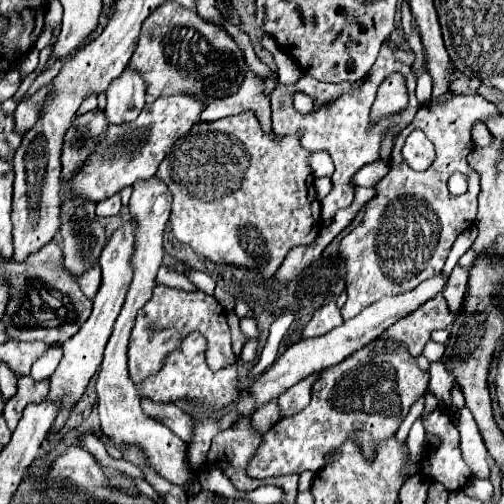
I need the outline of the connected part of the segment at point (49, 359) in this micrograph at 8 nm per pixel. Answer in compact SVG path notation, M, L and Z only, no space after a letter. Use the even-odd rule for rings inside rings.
M49 346L49 350L33 364L31 368L31 376L35 380L43 380L47 376L51 376L57 368L57 364L61 362L61 356L63 356L63 350L59 346Z

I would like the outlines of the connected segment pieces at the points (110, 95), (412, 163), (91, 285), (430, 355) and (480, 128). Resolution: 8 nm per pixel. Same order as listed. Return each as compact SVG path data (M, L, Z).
M125 70L107 88L107 118L111 124L133 122L145 106L145 82L137 72Z
M413 130L403 146L403 160L413 170L423 170L433 160L433 144L427 140L427 136L421 130Z
M97 266L97 268L91 268L91 270L85 272L81 278L77 278L77 282L79 282L81 292L83 292L89 300L93 300L95 294L97 294L97 290L99 290L99 286L101 286L101 268L99 268L99 266Z
M429 342L429 344L425 346L425 350L423 350L423 356L425 356L429 362L435 362L435 360L439 360L439 358L441 358L443 350L445 350L445 346L443 346L443 344Z
M479 122L473 127L472 141L475 146L485 147L491 142L492 138L493 136L489 132L486 124Z

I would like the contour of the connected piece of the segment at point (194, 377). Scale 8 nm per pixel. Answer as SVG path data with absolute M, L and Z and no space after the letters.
M189 334L181 348L173 350L167 358L163 368L157 372L157 376L149 376L149 380L143 380L137 384L139 396L149 396L153 400L173 402L179 398L191 398L197 402L213 404L213 406L225 406L233 402L239 394L237 388L237 366L221 368L219 372L213 372L205 362L205 338L201 334Z

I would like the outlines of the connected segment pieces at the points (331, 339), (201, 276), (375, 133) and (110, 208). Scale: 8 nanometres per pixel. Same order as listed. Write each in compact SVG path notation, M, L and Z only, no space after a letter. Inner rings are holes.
M441 274L433 276L431 280L425 280L425 284L419 284L413 292L407 292L407 294L401 294L401 296L389 296L389 298L381 298L379 302L371 304L369 308L365 308L359 316L351 318L351 320L345 320L339 328L327 332L325 336L319 336L319 338L309 338L309 340L301 340L301 342L295 342L293 346L289 346L275 362L271 368L267 368L251 386L249 386L249 394L243 396L239 402L237 402L237 408L239 408L239 414L241 412L255 412L259 404L265 404L269 400L275 400L281 392L285 392L287 388L291 388L293 384L297 384L301 378L317 372L317 370L323 370L323 368L329 368L329 366L335 366L339 364L341 360L345 360L349 354L353 354L355 350L359 350L361 346L365 346L371 338L377 338L385 328L389 328L389 324L397 322L397 318L403 318L407 316L409 312L415 312L425 300L433 298L435 294L439 294L445 286L447 278L443 278Z
M186 266L185 274L200 290L203 290L210 296L214 295L216 282L205 272L198 271L192 267Z
M383 44L373 68L367 72L365 78L361 78L359 82L343 82L343 84L327 84L327 82L319 82L311 76L303 76L297 84L293 86L283 86L277 84L275 92L271 94L271 108L273 108L273 132L277 134L301 134L301 146L311 150L311 152L321 152L327 150L329 156L335 162L335 174L333 174L333 190L331 194L327 194L321 200L321 216L323 218L333 218L337 210L351 206L353 202L353 184L351 184L351 176L365 164L379 160L379 144L381 144L381 136L383 130L391 128L395 134L399 134L415 116L415 112L419 110L419 102L415 98L415 76L411 72L409 66L397 62L389 50L387 44ZM399 72L405 80L407 80L407 94L409 94L409 104L401 114L391 114L387 118L377 120L373 126L369 126L369 114L371 114L371 106L373 100L377 96L377 90L381 86L381 82ZM293 92L305 92L307 96L311 96L315 100L317 112L313 114L299 114L293 108L291 96Z
M117 192L117 194L109 196L107 200L101 200L101 202L99 202L97 214L99 214L99 216L111 216L111 214L117 214L119 208L121 208L121 196L119 196L119 192Z

